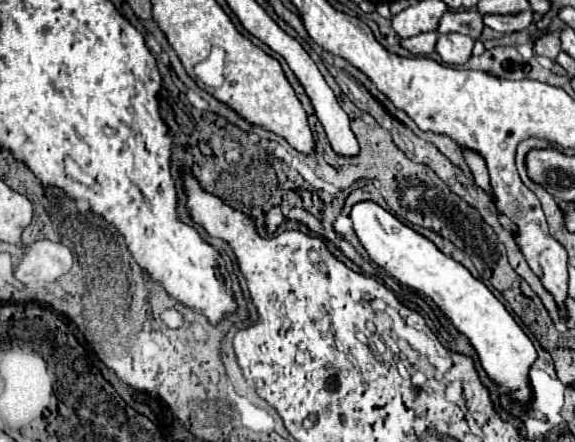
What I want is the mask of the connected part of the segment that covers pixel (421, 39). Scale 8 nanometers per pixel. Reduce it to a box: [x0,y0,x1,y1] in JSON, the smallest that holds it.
[400,31,438,55]

